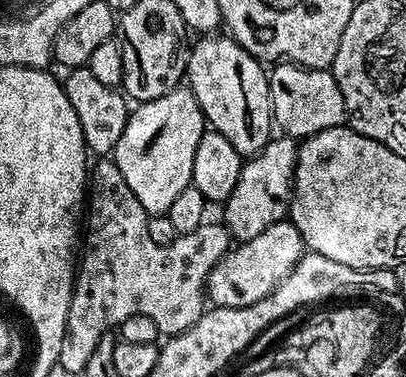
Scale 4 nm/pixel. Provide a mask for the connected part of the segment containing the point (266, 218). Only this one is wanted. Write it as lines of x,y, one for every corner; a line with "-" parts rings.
272,137
256,155
250,156
244,162
233,191
221,207
221,223
232,240
242,241
257,237
257,233
262,233
269,229
269,225
284,218
293,193
296,154
296,140
290,137

